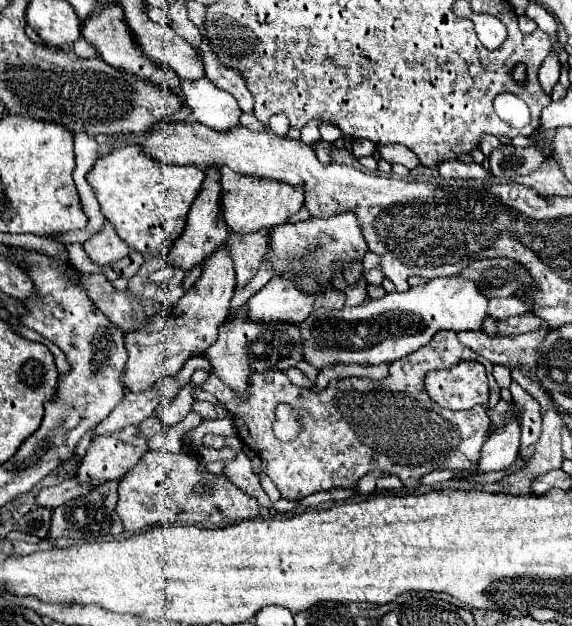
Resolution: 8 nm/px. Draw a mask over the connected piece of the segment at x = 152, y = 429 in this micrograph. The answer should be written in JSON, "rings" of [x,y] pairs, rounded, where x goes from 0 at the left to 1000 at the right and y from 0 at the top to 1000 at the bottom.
{"rings":[[[262,663],[255,673],[248,673],[245,679],[241,679],[241,688],[245,688],[245,695],[255,701],[255,704],[262,704],[266,698],[273,698],[276,692],[283,692],[290,685],[290,679],[280,673],[280,666],[273,666],[273,663]]]}

